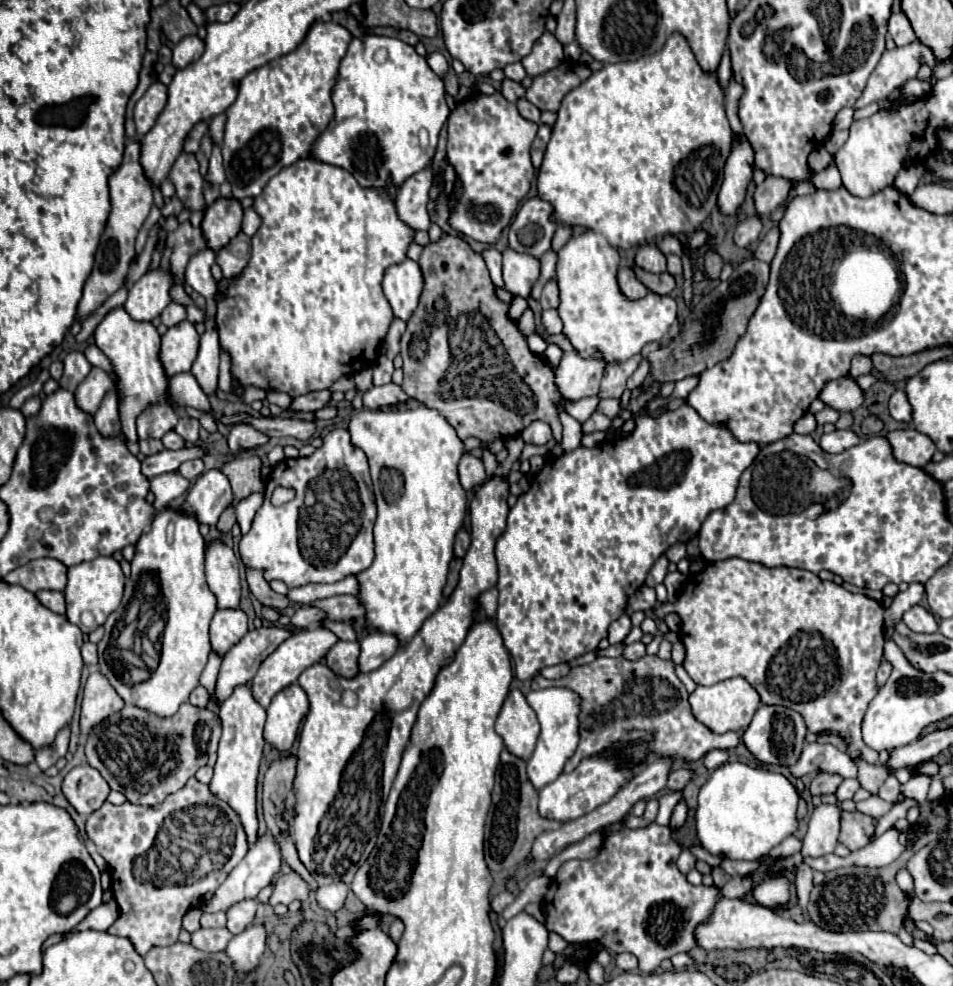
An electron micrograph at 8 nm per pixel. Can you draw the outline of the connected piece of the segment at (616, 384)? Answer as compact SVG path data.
M635 354L633 358L625 360L625 362L615 362L615 364L607 366L605 374L603 374L603 380L601 380L599 396L601 398L619 398L625 390L627 378L637 370L639 362L641 362L641 356Z

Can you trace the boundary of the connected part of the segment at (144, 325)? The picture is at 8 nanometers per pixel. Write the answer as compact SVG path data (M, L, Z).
M123 306L113 308L105 314L105 318L95 328L95 344L103 350L103 354L113 362L115 374L119 376L117 390L121 396L121 422L123 422L123 436L129 442L137 442L135 432L135 418L139 412L143 412L149 404L163 404L167 402L165 390L167 390L167 376L159 364L159 344L161 336L157 328L151 322L139 322L133 320Z

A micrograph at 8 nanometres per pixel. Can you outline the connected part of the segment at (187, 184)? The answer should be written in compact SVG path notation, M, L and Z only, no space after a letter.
M181 154L169 170L169 182L175 186L175 196L183 202L185 210L201 212L205 210L203 198L203 176L193 154Z

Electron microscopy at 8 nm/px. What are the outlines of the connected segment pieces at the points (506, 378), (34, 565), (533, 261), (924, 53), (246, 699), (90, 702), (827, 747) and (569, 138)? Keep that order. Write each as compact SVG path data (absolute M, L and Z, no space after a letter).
M443 234L437 242L423 246L419 266L423 272L423 292L417 310L407 320L407 330L401 338L401 356L405 380L401 388L407 396L423 402L429 408L437 408L449 424L457 430L459 438L469 436L491 442L497 438L517 436L525 426L535 420L547 422L553 428L553 436L561 442L559 414L565 410L559 404L567 404L555 386L555 370L527 346L527 338L521 334L519 324L509 318L511 302L497 298L495 284L489 278L489 270L481 254L459 236Z
M37 558L11 570L3 580L9 584L19 584L29 592L63 590L67 584L67 566L55 558Z
M515 250L503 252L503 280L513 296L529 296L533 284L541 274L541 262L531 254L517 254Z
M915 40L907 46L901 46L901 48L885 50L877 68L869 76L867 86L861 94L861 98L857 100L855 108L863 108L871 102L885 100L895 90L899 90L907 80L915 78L919 68L925 64L929 68L935 68L937 58L935 58L933 50L929 50L929 46L925 46L919 40Z
M237 686L233 694L219 706L219 716L223 722L223 736L219 740L219 758L215 764L215 774L209 784L211 792L217 794L221 800L229 802L233 810L241 816L249 842L257 840L257 816L255 816L255 788L257 788L257 772L259 762L263 756L263 726L267 712L265 708L253 698L251 686Z
M99 670L91 672L83 692L81 732L89 734L89 730L95 724L119 712L123 706L125 706L123 698L117 694L117 690L113 690L113 686L109 686L109 680Z
M807 744L797 764L791 766L791 772L797 778L801 778L803 774L821 772L821 770L841 774L843 778L857 778L857 764L845 752L839 752L831 744Z
M673 32L665 46L649 56L641 56L633 62L617 62L617 64L605 64L599 72L593 72L581 86L571 90L557 112L557 122L553 126L553 136L547 144L543 164L539 168L537 176L537 188L539 198L549 202L555 210L553 220L563 222L569 226L585 226L597 234L603 234L607 242L615 248L631 248L641 244L653 244L659 236L665 234L691 234L699 230L699 226L709 218L709 214L717 208L717 194L721 190L721 178L725 170L725 162L733 150L733 130L729 126L727 114L725 114L725 90L721 88L715 74L705 72L699 62L695 60L695 54L687 42L687 38L679 32Z

